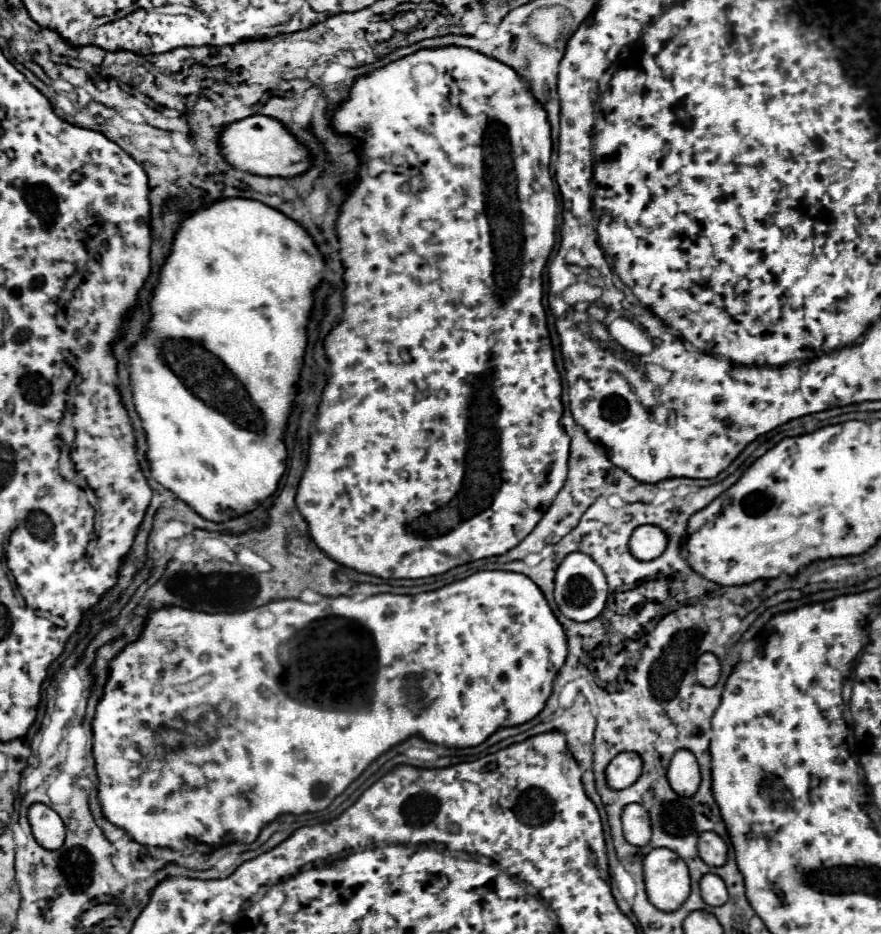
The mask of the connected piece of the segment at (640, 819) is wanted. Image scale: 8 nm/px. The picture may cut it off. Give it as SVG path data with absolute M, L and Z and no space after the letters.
M629 804L623 810L623 834L633 846L647 846L651 840L651 820L649 812L641 804Z

